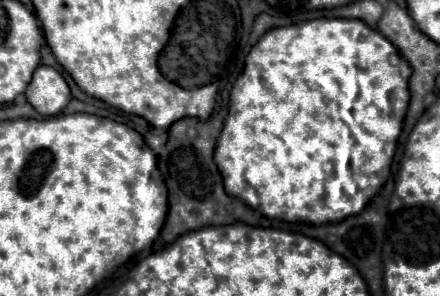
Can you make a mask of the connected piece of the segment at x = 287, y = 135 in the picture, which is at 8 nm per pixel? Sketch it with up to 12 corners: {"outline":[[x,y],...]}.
{"outline":[[362,20],[272,28],[216,144],[260,214],[360,214],[410,64]]}

